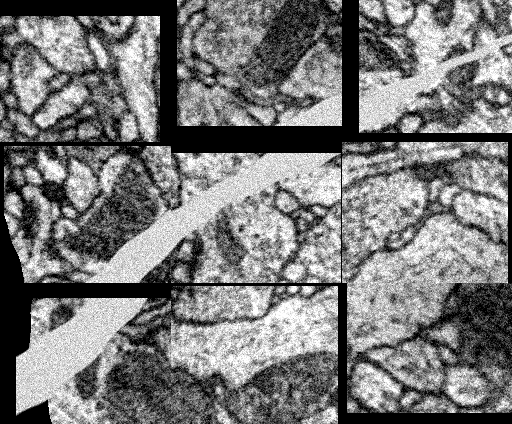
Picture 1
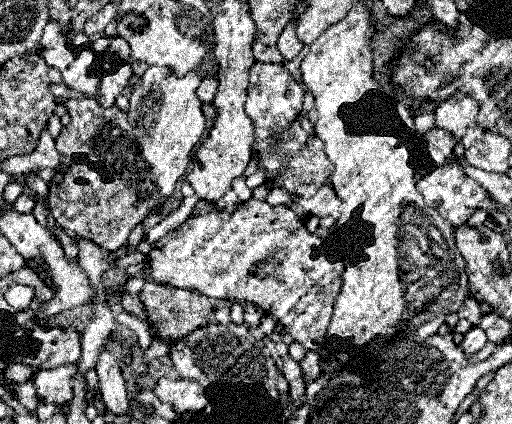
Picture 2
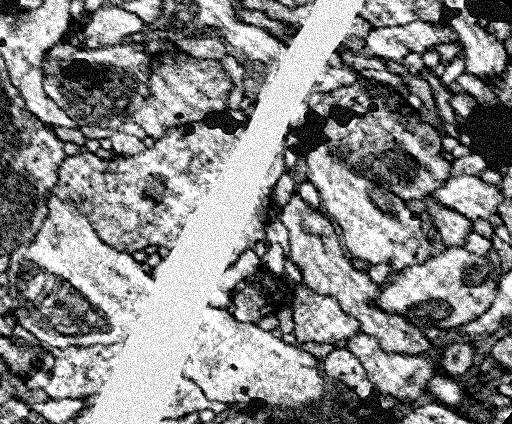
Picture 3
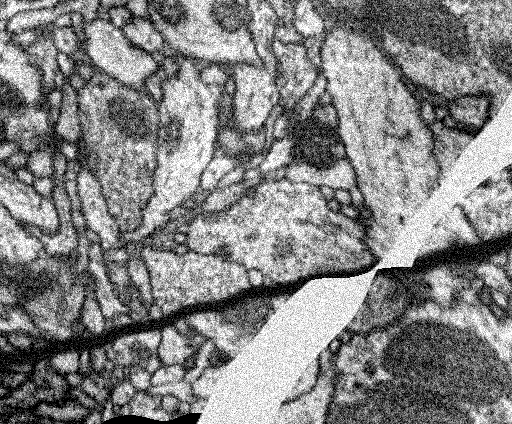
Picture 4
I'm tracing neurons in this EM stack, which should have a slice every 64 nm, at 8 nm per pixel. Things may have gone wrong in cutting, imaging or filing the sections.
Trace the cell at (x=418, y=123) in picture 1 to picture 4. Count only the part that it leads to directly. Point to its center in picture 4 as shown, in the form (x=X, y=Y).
(x=213, y=75)

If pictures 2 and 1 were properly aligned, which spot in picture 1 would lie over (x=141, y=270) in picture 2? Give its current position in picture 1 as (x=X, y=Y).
(x=190, y=89)

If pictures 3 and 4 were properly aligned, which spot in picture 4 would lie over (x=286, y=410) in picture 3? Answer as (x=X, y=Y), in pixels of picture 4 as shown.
(x=375, y=29)

